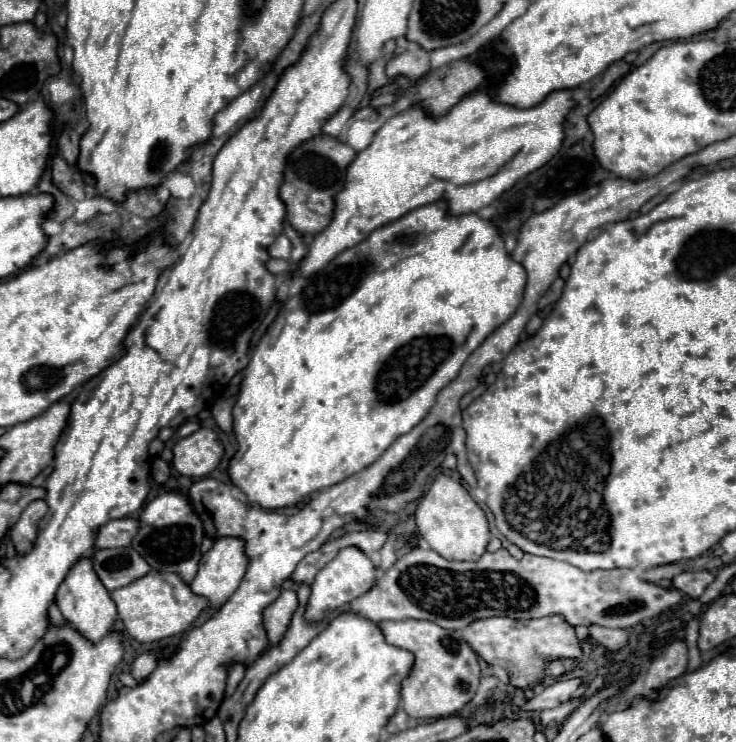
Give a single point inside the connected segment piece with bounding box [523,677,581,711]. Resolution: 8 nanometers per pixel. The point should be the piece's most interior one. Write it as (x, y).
(551, 696)

